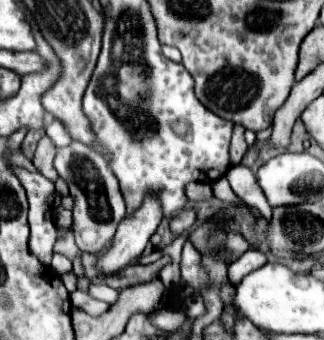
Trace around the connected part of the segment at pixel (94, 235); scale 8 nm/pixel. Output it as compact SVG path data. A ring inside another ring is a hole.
M72 142L68 148L58 150L54 160L56 172L68 182L70 196L74 198L74 238L80 250L100 252L106 248L116 232L116 226L126 214L126 204L114 172L104 156L92 152L80 142Z

